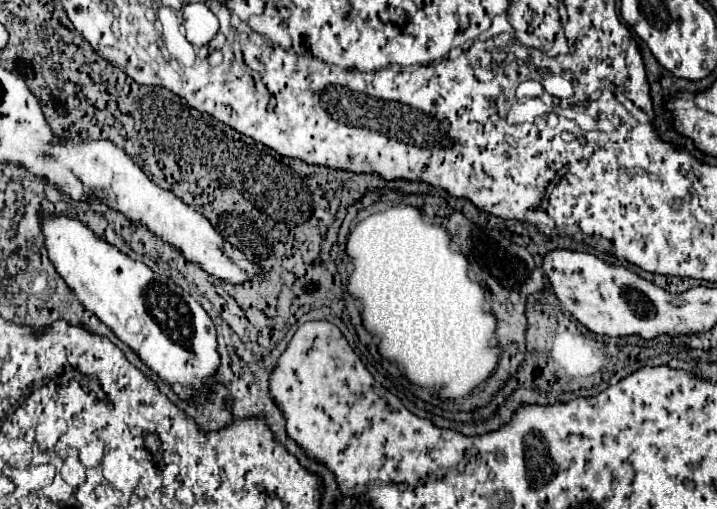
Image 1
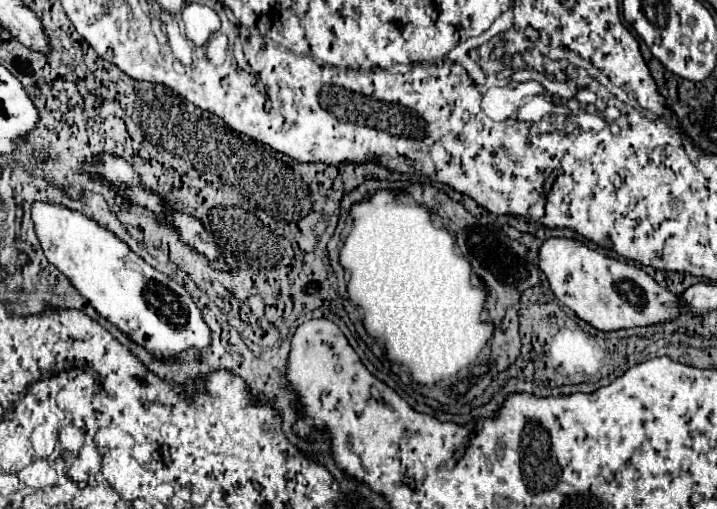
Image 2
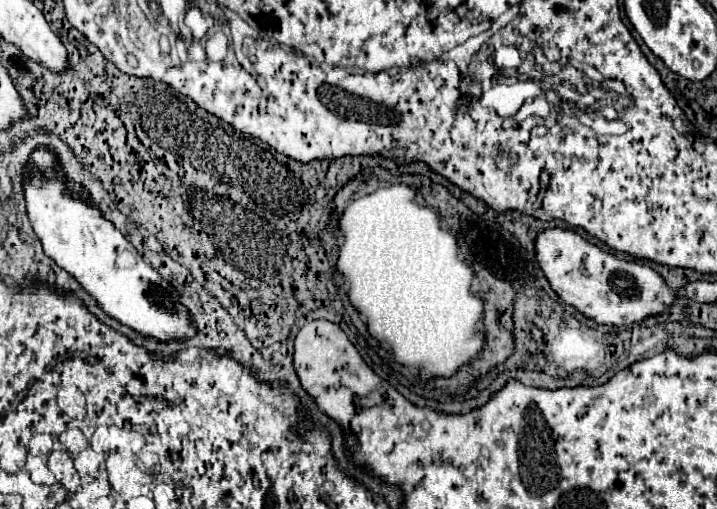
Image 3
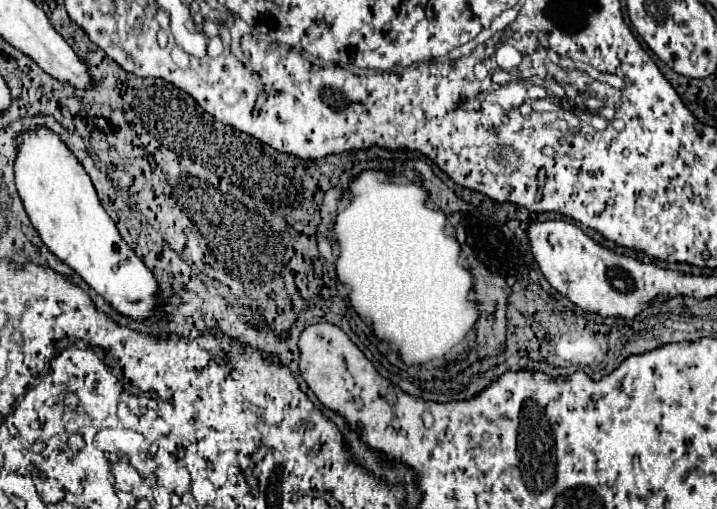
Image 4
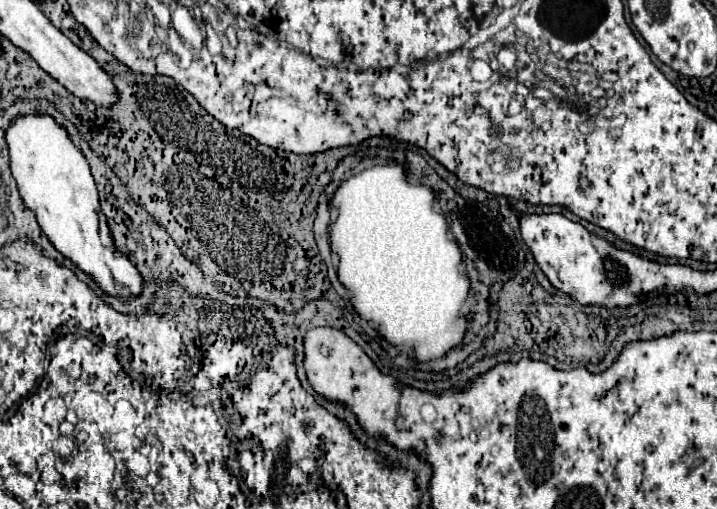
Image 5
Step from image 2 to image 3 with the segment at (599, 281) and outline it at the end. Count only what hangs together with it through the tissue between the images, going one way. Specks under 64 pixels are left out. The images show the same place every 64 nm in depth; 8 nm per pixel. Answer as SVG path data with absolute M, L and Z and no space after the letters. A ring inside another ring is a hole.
M546 228L536 236L536 260L548 278L552 290L584 316L594 318L598 324L626 326L640 322L646 316L664 312L664 304L674 302L674 290L650 266L634 260L616 258L610 252L584 240L570 228Z

